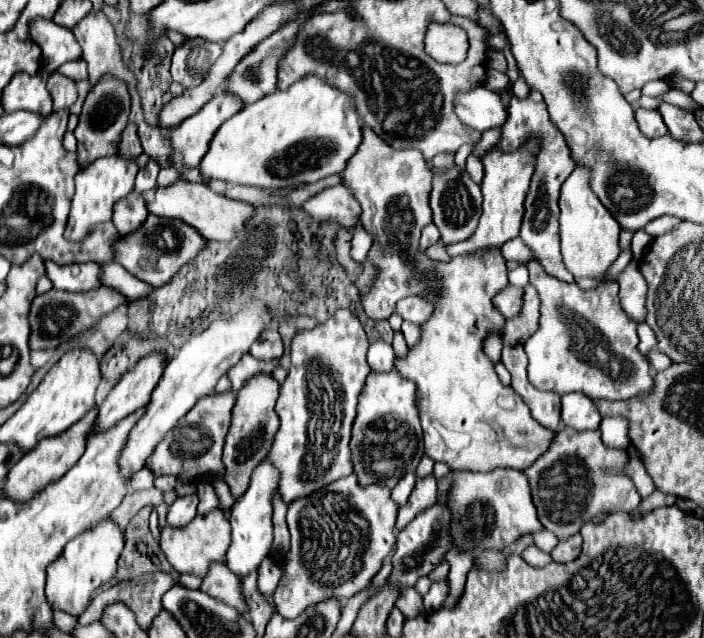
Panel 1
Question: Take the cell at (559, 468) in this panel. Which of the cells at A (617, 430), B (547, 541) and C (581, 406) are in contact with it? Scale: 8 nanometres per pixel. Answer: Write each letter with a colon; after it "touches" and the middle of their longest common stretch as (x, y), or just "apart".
A: touches (609, 446)
B: touches (553, 533)
C: touches (579, 430)

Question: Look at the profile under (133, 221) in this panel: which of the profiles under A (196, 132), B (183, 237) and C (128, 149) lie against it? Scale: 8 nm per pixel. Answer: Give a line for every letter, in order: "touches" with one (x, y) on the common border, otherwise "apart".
A: apart
B: touches (137, 228)
C: apart

